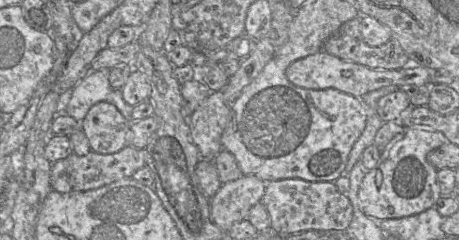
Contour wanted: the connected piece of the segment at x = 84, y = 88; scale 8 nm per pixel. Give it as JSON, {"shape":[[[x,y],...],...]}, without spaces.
{"shape":[[[109,69],[89,72],[72,89],[72,96],[65,110],[68,116],[81,122],[88,110],[96,103],[106,101],[113,104],[129,121],[134,106],[127,104],[121,90],[113,89],[109,84]]]}

